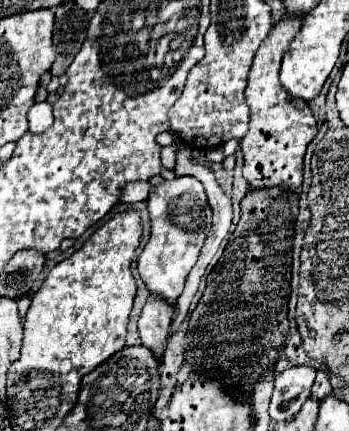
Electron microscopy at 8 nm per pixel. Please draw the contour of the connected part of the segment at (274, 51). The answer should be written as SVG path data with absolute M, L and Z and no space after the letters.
M283 16L283 20L273 26L271 34L259 46L249 72L245 100L247 106L251 108L251 122L249 122L249 132L241 140L241 150L245 158L243 178L251 184L253 190L279 186L279 188L291 188L295 194L301 194L303 156L309 142L317 136L317 120L313 118L307 102L291 98L279 82L281 58L289 50L289 44L299 32L299 28L301 28L301 18Z

